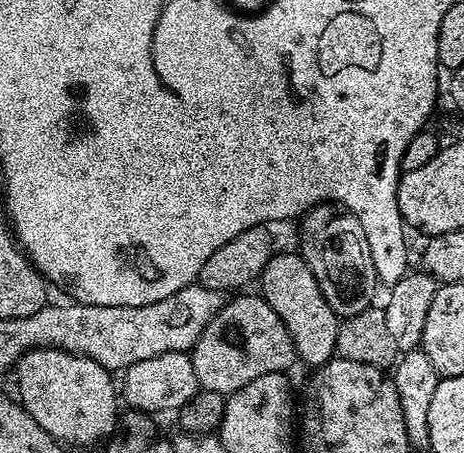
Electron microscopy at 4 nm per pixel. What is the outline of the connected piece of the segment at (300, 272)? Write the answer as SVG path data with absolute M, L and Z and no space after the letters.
M278 251L273 254L260 272L260 296L286 325L297 360L311 367L319 367L335 356L340 317L327 303L313 268L309 264L306 266L305 259L294 253Z

